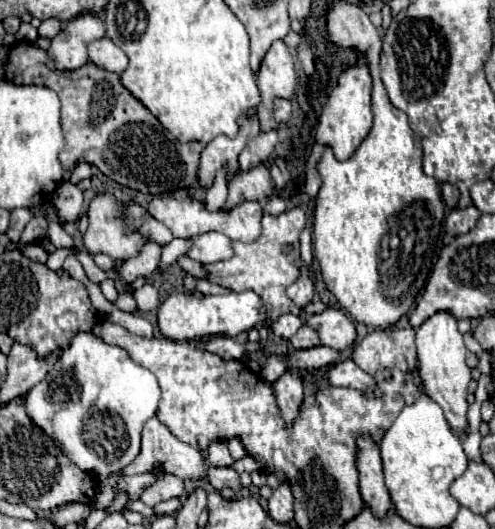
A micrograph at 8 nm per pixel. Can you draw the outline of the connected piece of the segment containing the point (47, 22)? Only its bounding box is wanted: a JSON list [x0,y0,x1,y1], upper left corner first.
[38,19,60,39]

